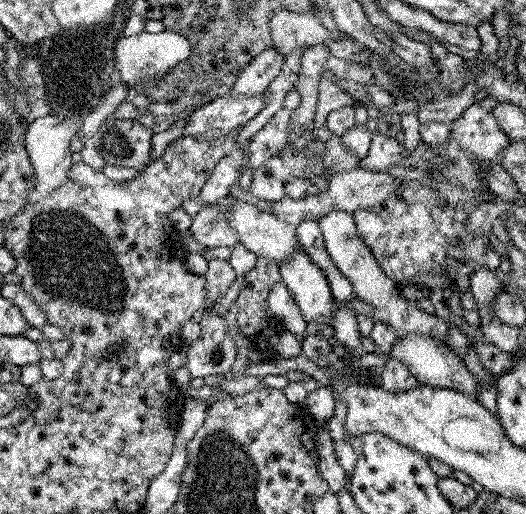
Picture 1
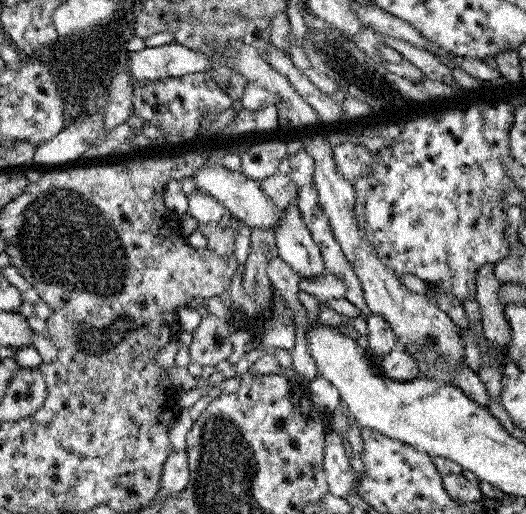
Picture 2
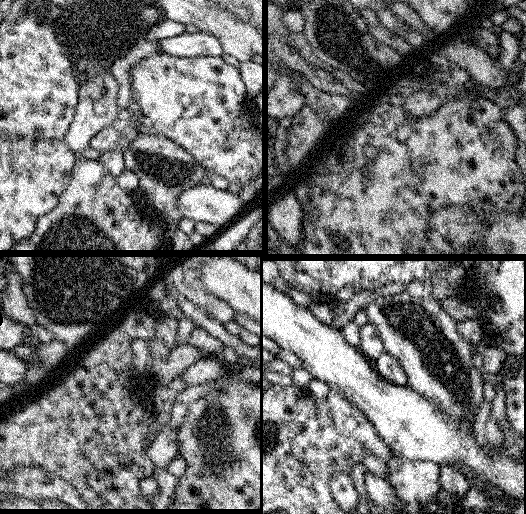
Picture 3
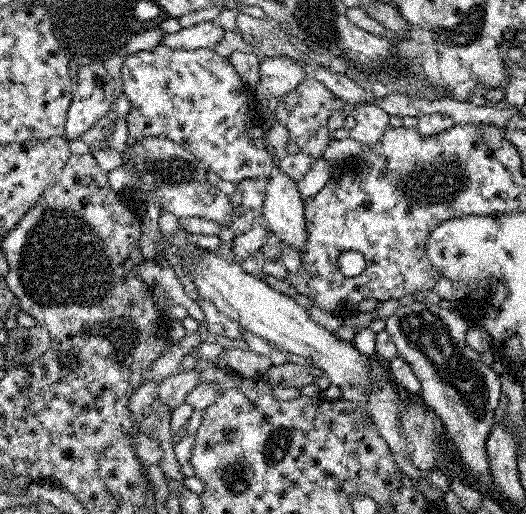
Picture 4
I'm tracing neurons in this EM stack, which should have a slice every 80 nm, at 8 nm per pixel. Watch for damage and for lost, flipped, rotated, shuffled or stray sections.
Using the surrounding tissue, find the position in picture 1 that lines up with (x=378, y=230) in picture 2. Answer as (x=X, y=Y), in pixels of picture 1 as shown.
(x=380, y=248)

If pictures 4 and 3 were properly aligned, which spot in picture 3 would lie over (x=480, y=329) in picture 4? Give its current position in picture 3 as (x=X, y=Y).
(x=469, y=322)

